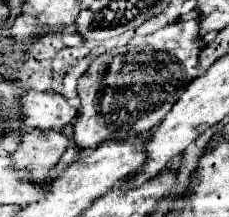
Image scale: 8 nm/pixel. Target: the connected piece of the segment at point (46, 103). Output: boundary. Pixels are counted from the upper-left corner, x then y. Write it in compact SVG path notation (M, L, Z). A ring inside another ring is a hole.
M26 90L20 96L22 116L30 128L62 130L76 118L76 110L62 94Z

